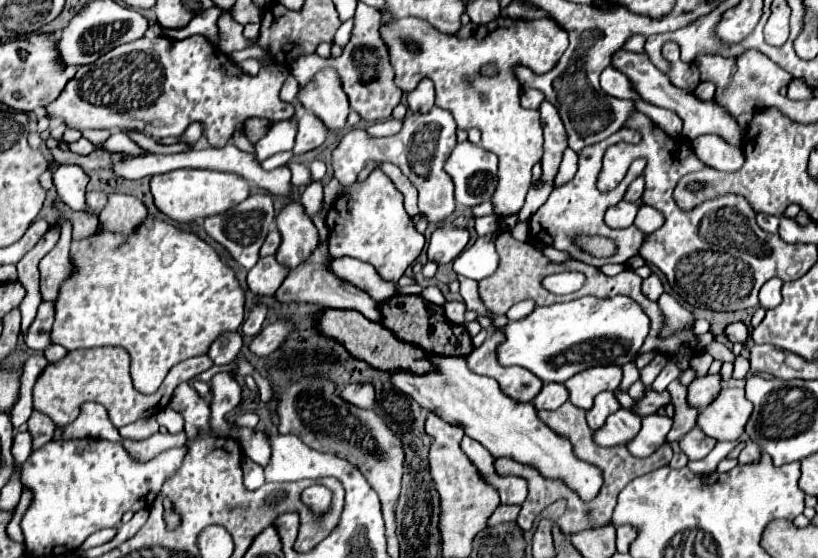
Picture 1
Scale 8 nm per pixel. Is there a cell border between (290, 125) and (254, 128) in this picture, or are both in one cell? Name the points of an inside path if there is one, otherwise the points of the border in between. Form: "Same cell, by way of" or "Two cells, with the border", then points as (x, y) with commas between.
Two cells, with the border (254, 144), (257, 143), (257, 141), (260, 141), (261, 138), (263, 138), (267, 134), (267, 132), (269, 131), (269, 125)

